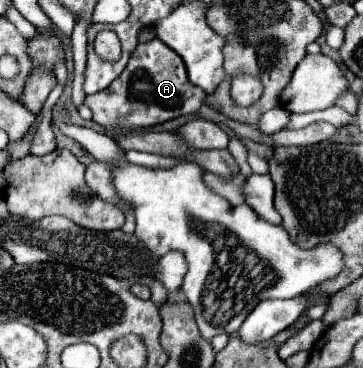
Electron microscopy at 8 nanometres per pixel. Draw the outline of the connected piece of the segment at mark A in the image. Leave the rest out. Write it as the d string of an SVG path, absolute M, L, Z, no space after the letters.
M161 39L139 43L133 51L123 73L103 91L85 97L85 103L93 111L93 121L107 129L147 129L169 119L191 115L203 105L205 91L191 85L183 59L171 51Z

